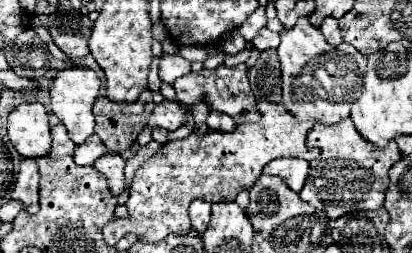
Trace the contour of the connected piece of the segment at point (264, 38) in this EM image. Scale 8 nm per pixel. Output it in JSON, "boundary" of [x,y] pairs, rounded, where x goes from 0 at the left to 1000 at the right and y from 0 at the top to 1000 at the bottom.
{"boundary":[[[648,107],[643,115],[633,115],[629,130],[624,130],[624,146],[614,154],[614,186],[619,194],[629,194],[629,202],[643,202],[643,194],[672,194],[677,186],[677,130],[663,130],[663,123],[653,123]]]}

